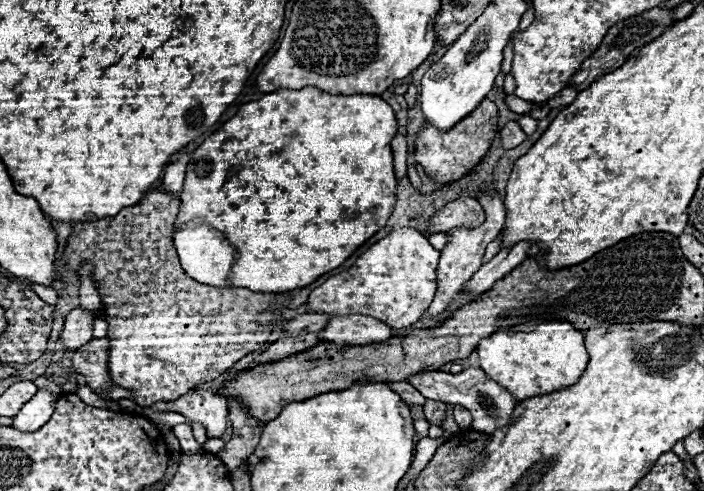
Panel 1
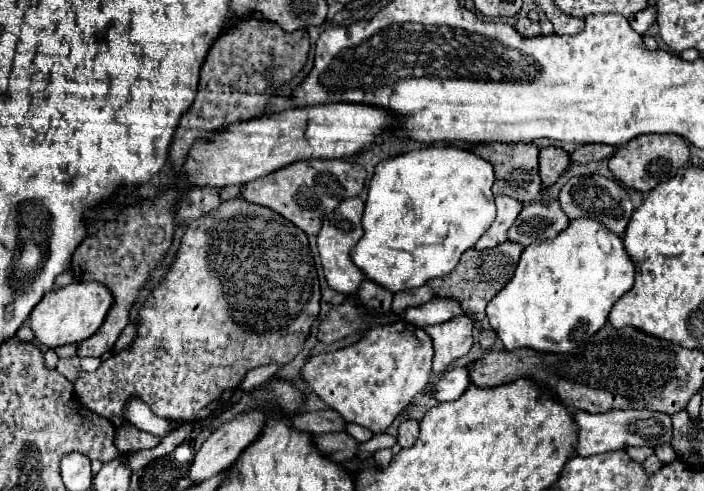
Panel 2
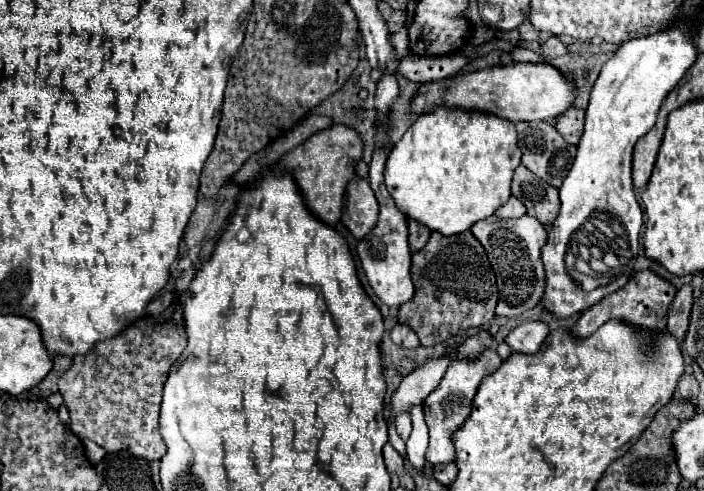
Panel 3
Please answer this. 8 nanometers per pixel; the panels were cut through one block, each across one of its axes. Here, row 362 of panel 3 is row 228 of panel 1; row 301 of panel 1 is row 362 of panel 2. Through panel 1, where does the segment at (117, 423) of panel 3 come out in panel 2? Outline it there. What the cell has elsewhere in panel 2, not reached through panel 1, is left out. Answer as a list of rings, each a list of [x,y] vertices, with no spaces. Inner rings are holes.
[[[242,198],[226,200],[214,212],[194,220],[188,226],[186,234],[182,236],[182,244],[180,244],[180,250],[176,254],[176,260],[174,260],[170,272],[164,276],[160,286],[152,292],[152,296],[148,298],[148,302],[140,310],[140,322],[138,322],[138,336],[140,338],[136,338],[130,348],[106,358],[96,372],[80,372],[80,376],[74,380],[74,392],[76,392],[78,400],[88,410],[92,410],[92,412],[96,412],[96,414],[100,414],[108,420],[112,420],[112,418],[124,420],[124,404],[132,396],[138,396],[142,402],[146,402],[152,408],[152,412],[160,418],[166,418],[166,420],[172,420],[172,422],[202,420],[202,418],[214,414],[218,410],[218,406],[222,410],[230,402],[234,388],[240,386],[240,382],[242,382],[242,378],[246,376],[248,370],[258,368],[258,366],[266,366],[266,364],[284,366],[284,364],[292,362],[298,352],[302,352],[304,340],[310,334],[310,326],[318,318],[320,298],[322,298],[322,294],[320,294],[320,284],[318,284],[318,272],[316,272],[316,264],[314,264],[312,252],[310,252],[310,246],[308,246],[306,232],[302,232],[298,226],[290,224],[290,220],[286,220],[284,216],[280,216],[278,212],[274,212],[266,206],[250,204],[248,200],[242,200]]]

